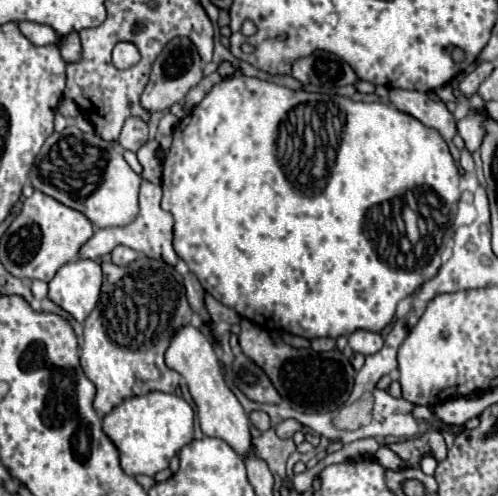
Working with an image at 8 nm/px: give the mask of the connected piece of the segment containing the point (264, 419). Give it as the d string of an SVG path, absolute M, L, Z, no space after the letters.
M252 411L250 413L250 423L258 429L258 431L268 431L270 429L270 417L264 411Z

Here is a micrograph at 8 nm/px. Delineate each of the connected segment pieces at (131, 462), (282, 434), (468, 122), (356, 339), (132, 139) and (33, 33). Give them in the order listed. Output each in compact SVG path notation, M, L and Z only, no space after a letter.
M152 391L146 393L142 397L130 397L126 399L122 405L118 405L116 409L112 409L106 417L104 417L104 433L108 435L108 439L116 445L118 453L120 453L120 465L128 475L148 475L154 477L158 471L168 469L170 459L188 443L194 439L194 411L192 407L178 395L174 393L160 393L160 391Z
M286 419L286 421L282 421L280 425L276 425L276 435L278 435L280 439L288 439L288 437L292 437L296 431L300 431L300 429L302 429L302 425L300 425L298 421Z
M466 115L462 121L458 121L458 133L460 137L464 139L466 143L466 149L468 151L476 151L480 147L480 141L482 141L482 117L480 115Z
M358 329L358 331L354 331L354 333L348 337L348 345L350 345L356 353L372 355L372 353L376 353L376 351L382 349L384 339L382 339L380 333L372 333L372 331Z
M130 117L122 127L120 147L136 153L146 141L148 141L148 125L138 117Z
M20 21L18 27L34 45L60 43L60 37L48 25L40 25L40 23L32 23L32 21Z

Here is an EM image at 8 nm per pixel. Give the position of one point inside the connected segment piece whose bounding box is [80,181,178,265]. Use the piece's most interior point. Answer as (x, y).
(151, 232)

